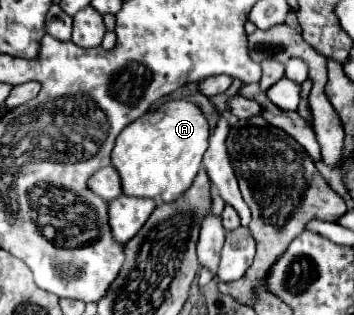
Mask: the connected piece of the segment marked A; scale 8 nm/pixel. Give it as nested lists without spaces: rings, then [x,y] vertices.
[[[186,99],[166,101],[156,111],[130,123],[116,139],[112,165],[120,171],[124,195],[176,201],[194,181],[202,167],[202,155],[208,149],[208,121],[200,107]]]

